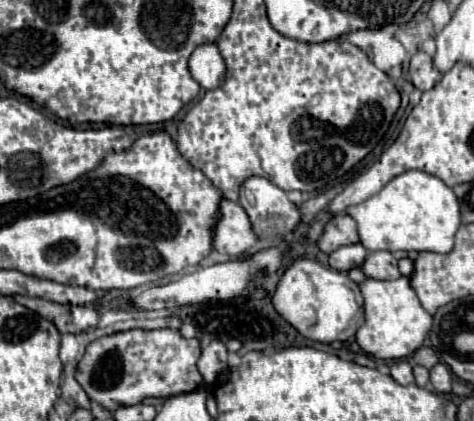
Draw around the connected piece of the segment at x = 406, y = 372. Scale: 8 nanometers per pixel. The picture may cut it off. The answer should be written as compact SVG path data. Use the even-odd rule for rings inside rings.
M396 360L390 364L390 376L398 382L398 384L412 384L414 382L414 374L412 374L412 366L408 360Z

